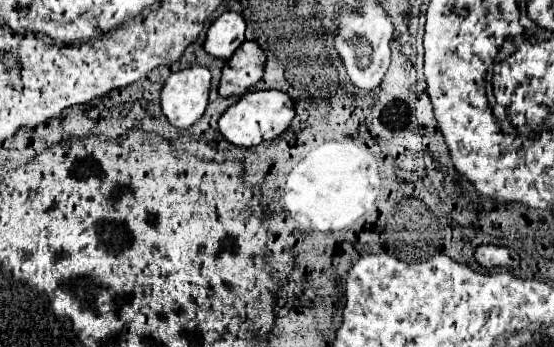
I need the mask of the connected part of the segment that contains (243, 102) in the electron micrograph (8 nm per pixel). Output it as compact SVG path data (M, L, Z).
M263 90L263 92L245 92L239 102L231 104L223 116L219 118L219 132L223 138L235 146L257 146L263 140L277 138L287 130L295 116L293 100L279 90Z

